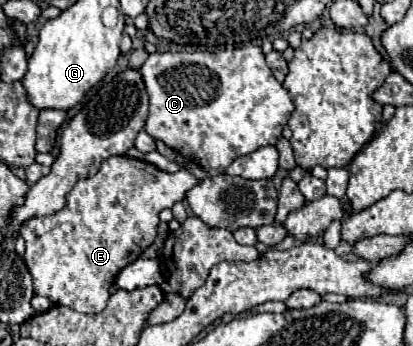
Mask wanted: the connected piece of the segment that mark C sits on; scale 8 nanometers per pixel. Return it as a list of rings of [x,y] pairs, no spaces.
[[[251,42],[215,51],[203,49],[193,53],[151,53],[141,67],[141,75],[149,93],[147,133],[181,153],[185,159],[201,165],[209,175],[221,175],[225,167],[229,167],[241,155],[253,153],[265,145],[277,145],[283,127],[295,111],[287,89],[273,77],[273,71],[267,67],[261,47]]]

